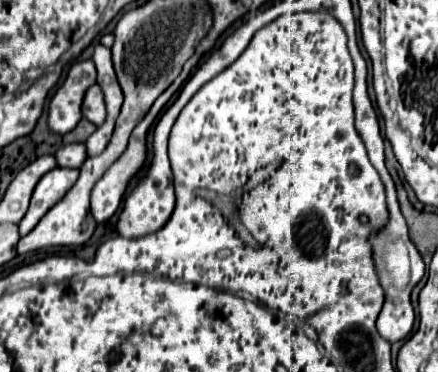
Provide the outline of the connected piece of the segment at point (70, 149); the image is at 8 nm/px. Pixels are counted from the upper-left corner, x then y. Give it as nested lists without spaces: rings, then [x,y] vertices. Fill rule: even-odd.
[[[70,143],[70,145],[62,145],[56,153],[54,153],[56,161],[60,167],[80,167],[86,159],[84,153],[84,145],[82,143]]]

